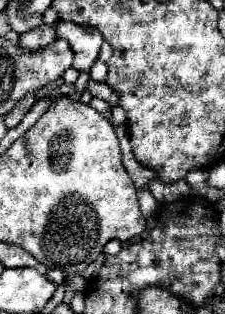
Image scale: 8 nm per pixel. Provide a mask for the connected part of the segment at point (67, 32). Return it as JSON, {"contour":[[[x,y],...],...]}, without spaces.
{"contour":[[[67,21],[57,23],[57,39],[65,39],[75,51],[73,67],[77,71],[89,71],[93,67],[103,43],[103,37],[97,29],[81,27],[77,23],[67,23]]]}

